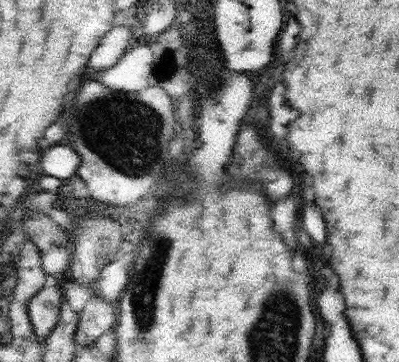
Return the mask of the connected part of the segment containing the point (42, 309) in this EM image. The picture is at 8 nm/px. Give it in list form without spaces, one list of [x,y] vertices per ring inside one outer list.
[[[61,280],[57,286],[45,288],[41,290],[33,300],[31,300],[31,320],[33,326],[39,334],[39,340],[43,344],[47,344],[49,336],[57,330],[57,324],[61,320],[61,312],[63,312],[63,286],[65,282]]]

